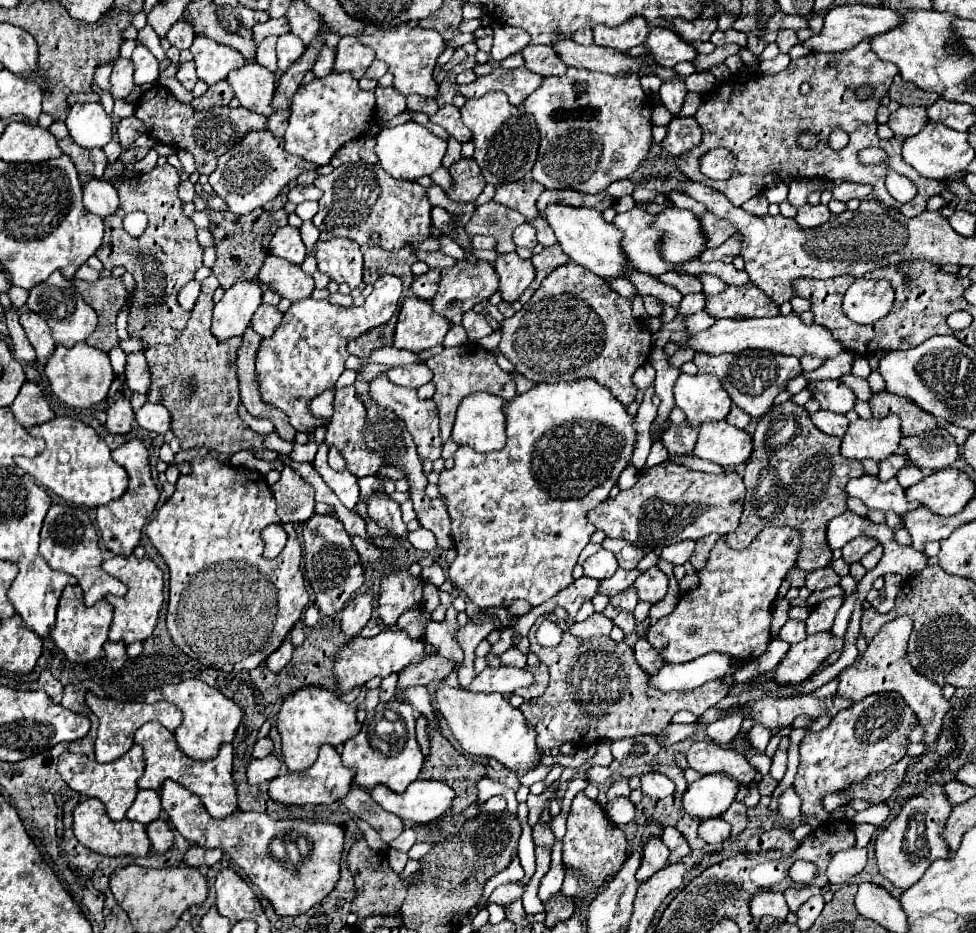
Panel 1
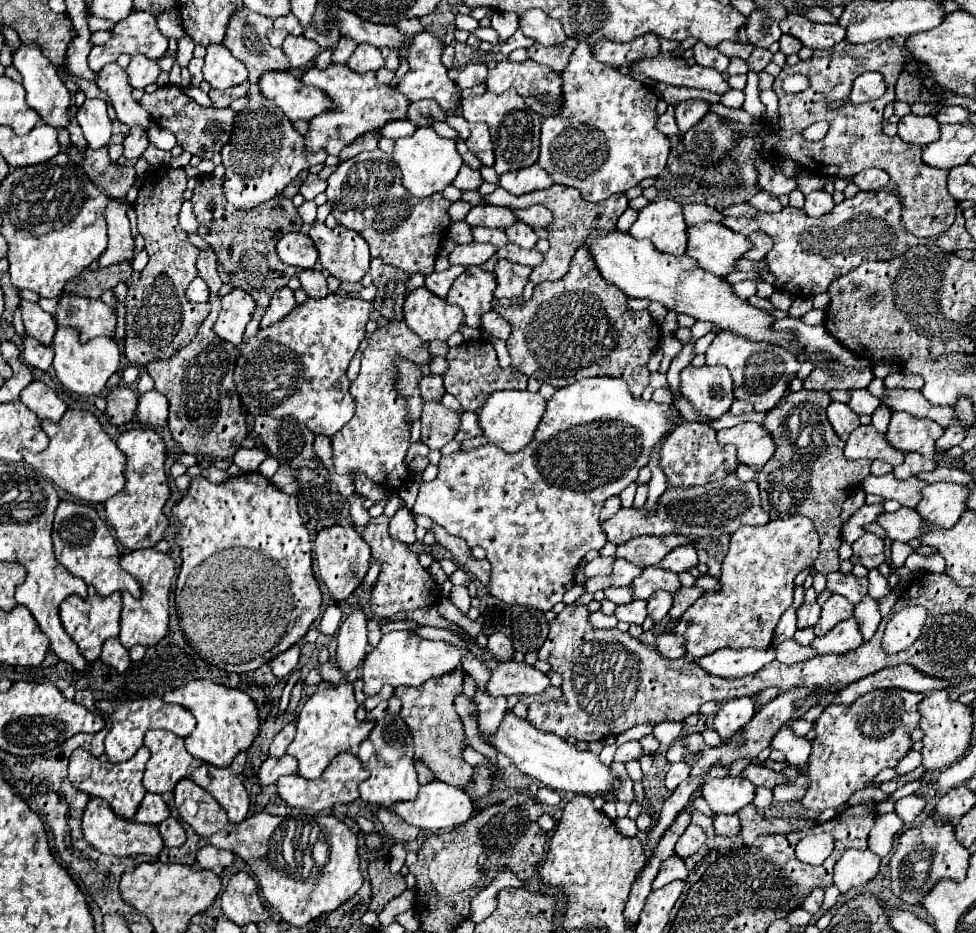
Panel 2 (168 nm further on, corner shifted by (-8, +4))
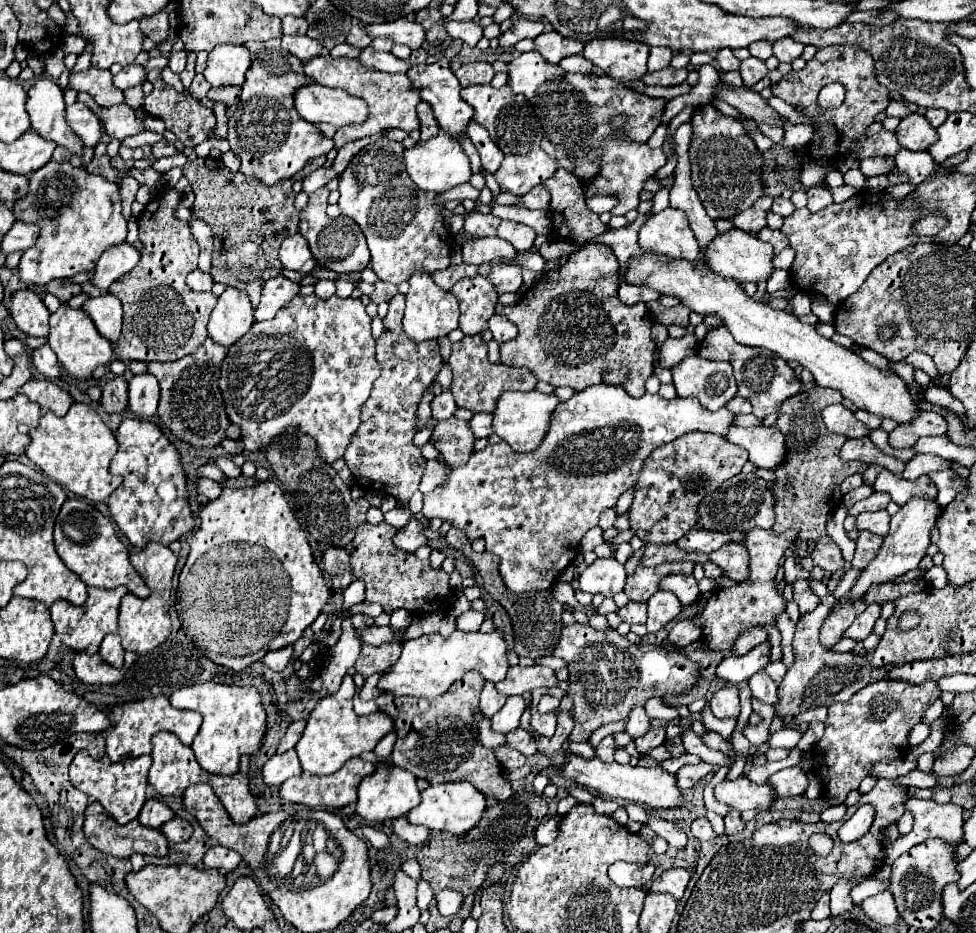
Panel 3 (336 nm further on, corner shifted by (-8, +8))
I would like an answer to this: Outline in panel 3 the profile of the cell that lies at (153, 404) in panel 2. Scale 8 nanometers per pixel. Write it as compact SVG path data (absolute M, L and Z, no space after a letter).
M135 374L129 380L129 408L141 418L149 420L157 412L159 402L159 382L151 374Z

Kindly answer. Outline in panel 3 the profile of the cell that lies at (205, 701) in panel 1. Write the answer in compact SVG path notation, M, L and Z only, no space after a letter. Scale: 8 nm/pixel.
M205 682L199 686L185 686L171 694L173 708L189 708L203 716L199 734L195 736L191 748L199 766L211 774L231 776L239 770L241 756L253 756L263 746L263 736L267 730L267 714L259 692L253 686L227 686L217 682Z

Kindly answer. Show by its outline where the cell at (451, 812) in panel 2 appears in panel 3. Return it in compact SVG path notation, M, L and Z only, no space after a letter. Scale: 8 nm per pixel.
M447 782L433 784L421 792L421 804L407 816L411 824L421 824L435 832L449 832L455 838L463 838L481 818L487 798L469 782Z

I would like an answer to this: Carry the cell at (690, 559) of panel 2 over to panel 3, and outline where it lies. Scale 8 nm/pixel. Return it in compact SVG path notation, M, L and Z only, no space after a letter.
M665 562L655 568L637 566L631 576L627 576L627 584L623 592L633 602L647 602L657 590L659 582L667 574L693 574L695 564L693 562Z

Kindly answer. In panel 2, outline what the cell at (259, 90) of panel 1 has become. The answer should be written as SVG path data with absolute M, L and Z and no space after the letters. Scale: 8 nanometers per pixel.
M267 72L259 78L259 90L273 100L289 120L311 120L331 108L329 98L313 86L303 86L291 72Z

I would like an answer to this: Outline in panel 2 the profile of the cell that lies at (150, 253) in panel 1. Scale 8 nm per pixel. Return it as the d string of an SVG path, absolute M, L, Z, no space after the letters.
M167 166L167 168L155 170L155 180L151 176L143 178L143 186L139 190L137 202L133 204L133 210L137 214L137 228L139 228L139 234L145 238L145 248L149 254L149 262L147 262L145 270L141 272L139 282L131 284L129 294L127 294L125 356L137 366L147 366L153 360L169 358L177 350L181 350L185 344L189 344L193 340L199 324L207 318L207 314L211 310L211 306L207 302L205 304L193 304L193 302L187 302L187 298L185 298L187 286L197 276L197 258L199 258L199 250L189 242L189 236L179 228L179 222L177 222L177 214L179 214L179 208L183 204L185 188L187 188L185 170Z

